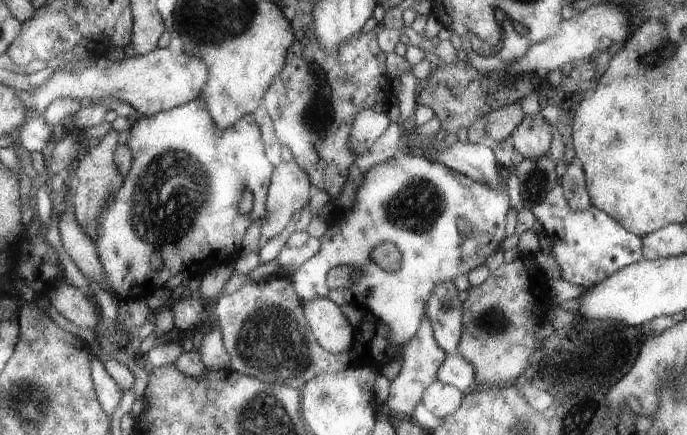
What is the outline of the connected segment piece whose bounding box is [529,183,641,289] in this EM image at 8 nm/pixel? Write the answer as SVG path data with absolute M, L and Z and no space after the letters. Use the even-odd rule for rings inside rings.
M556 183L540 202L546 204L543 210L529 208L539 224L541 220L546 220L546 226L541 228L548 232L551 239L550 254L559 266L561 279L585 289L595 286L613 272L639 261L641 246L637 236L627 232L623 226L619 226L615 220L611 220L597 208L585 208L573 212L563 197L563 189Z

